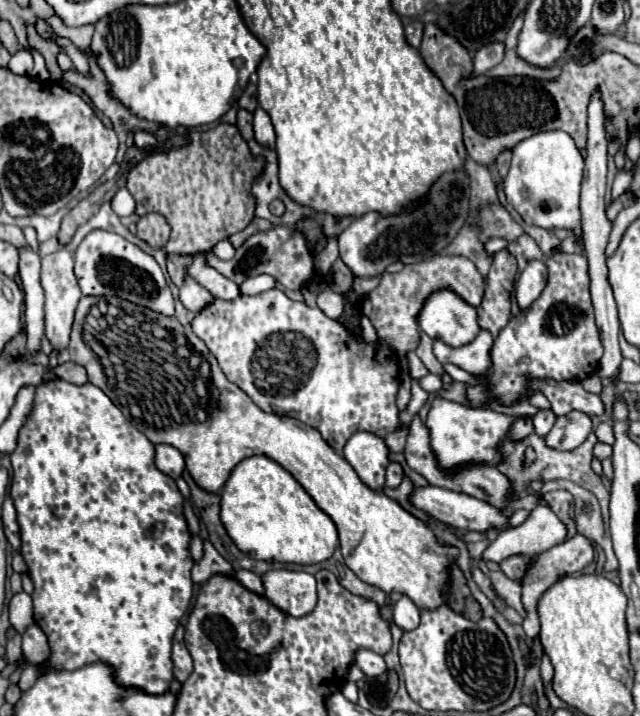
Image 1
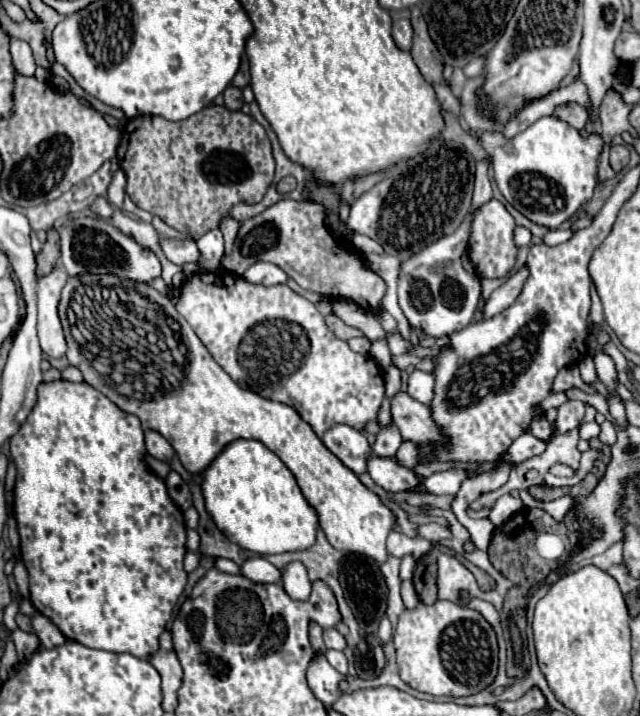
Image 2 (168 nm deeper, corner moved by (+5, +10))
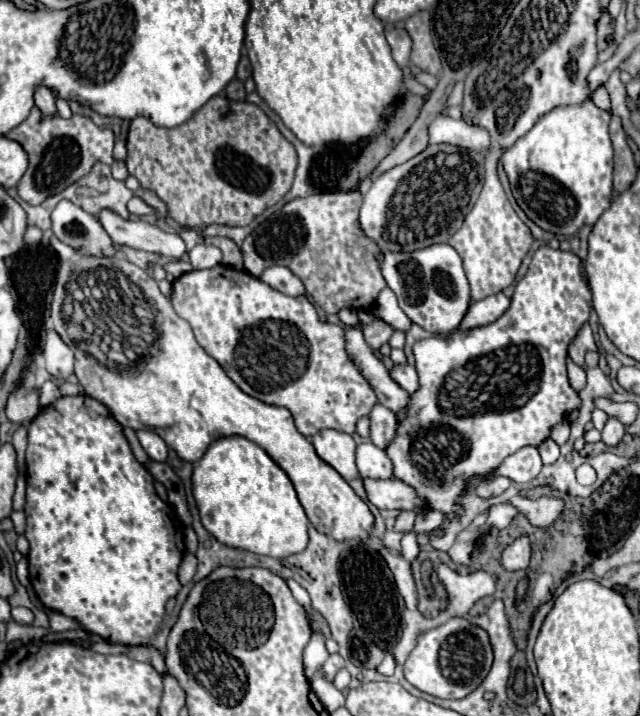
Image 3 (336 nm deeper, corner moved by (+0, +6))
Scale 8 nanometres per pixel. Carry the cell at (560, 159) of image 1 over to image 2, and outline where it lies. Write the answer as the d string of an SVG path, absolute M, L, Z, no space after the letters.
M543 116L511 140L505 140L501 132L483 134L481 146L493 158L495 182L505 200L539 226L559 228L593 196L597 158L603 146L595 134L583 138L567 122Z

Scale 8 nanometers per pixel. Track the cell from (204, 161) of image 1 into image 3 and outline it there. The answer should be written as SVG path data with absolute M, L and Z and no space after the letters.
M224 94L208 100L192 120L176 128L160 128L146 118L134 118L130 122L126 146L128 172L138 178L142 188L154 190L166 202L170 218L188 228L204 228L204 224L248 226L266 208L284 198L292 188L298 164L296 148L256 104L246 100L228 100Z

